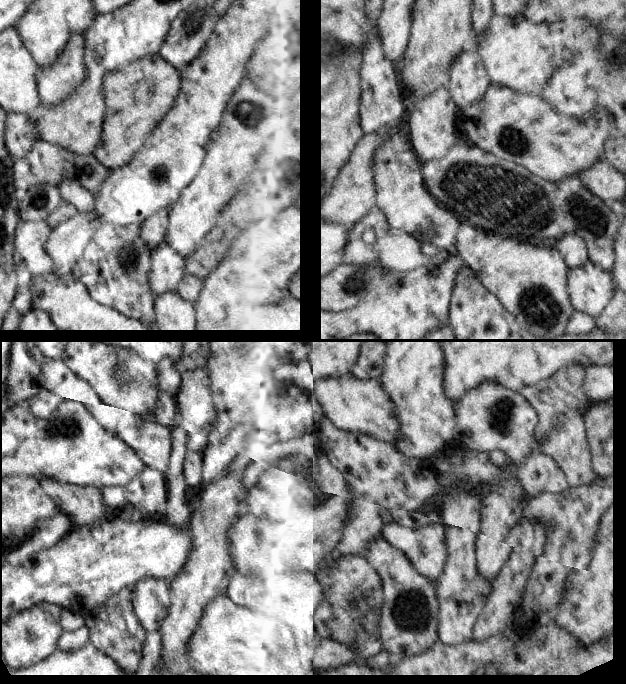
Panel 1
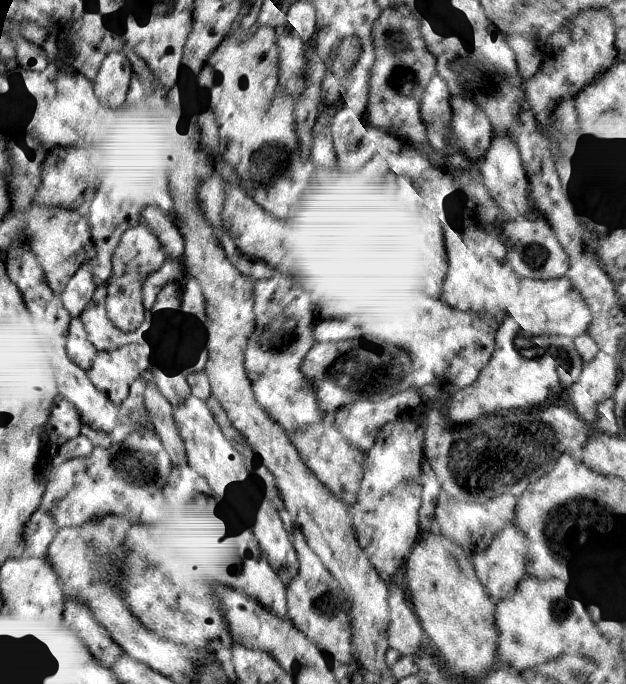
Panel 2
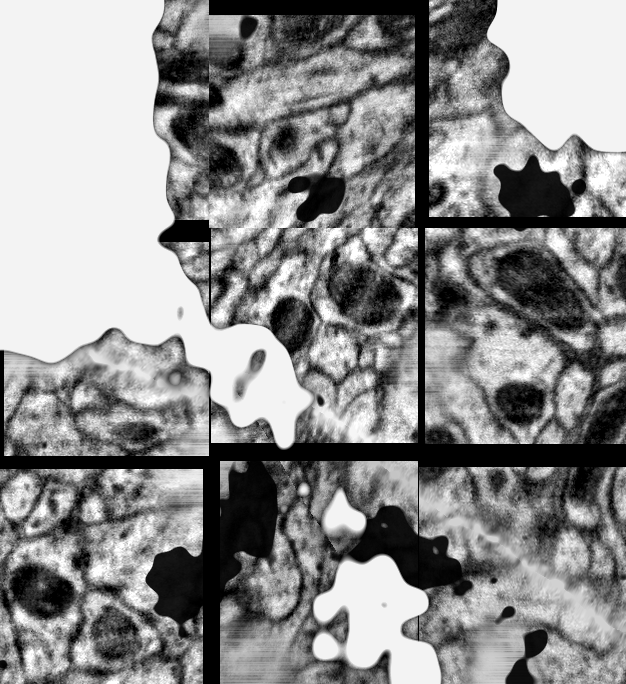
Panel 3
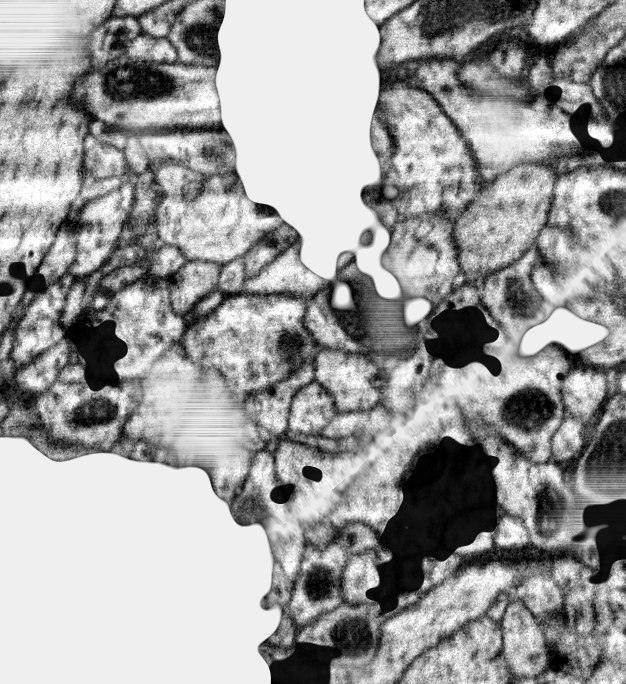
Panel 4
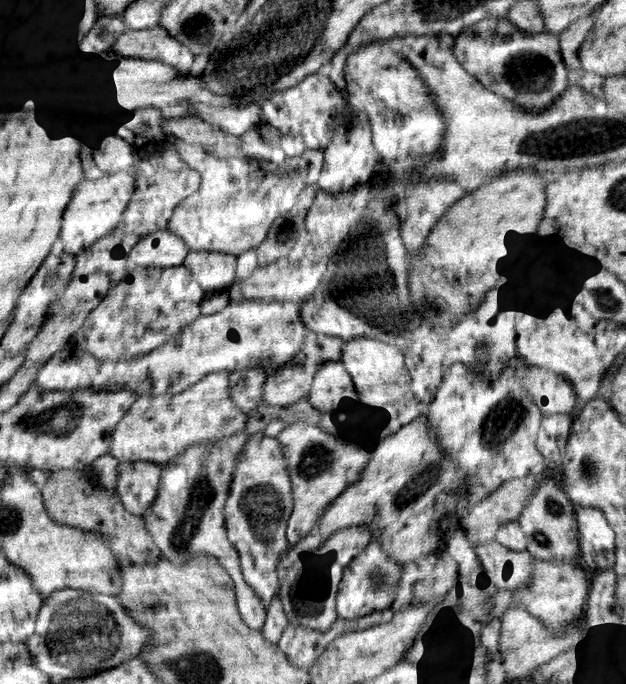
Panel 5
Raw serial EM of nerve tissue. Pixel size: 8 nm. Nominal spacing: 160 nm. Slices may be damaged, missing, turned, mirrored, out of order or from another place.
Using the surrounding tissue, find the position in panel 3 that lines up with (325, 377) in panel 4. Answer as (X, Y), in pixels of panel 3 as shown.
(322, 349)

